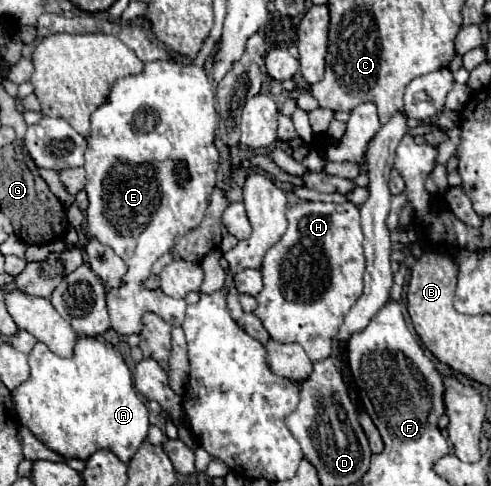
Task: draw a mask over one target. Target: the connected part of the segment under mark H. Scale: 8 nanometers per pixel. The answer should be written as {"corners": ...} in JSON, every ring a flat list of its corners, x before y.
{"corners":[[304,201,292,205,286,217,288,217,286,233,264,255,264,263,262,263,264,289,256,295,258,307,254,309,254,315,262,321,264,329,270,333,274,341,278,343,298,341,312,361,322,361,328,357,332,337,334,333,338,333,346,313,362,295,362,277,364,277,366,259,362,251,364,237,360,229,360,213,358,207,350,201,344,205]]}

